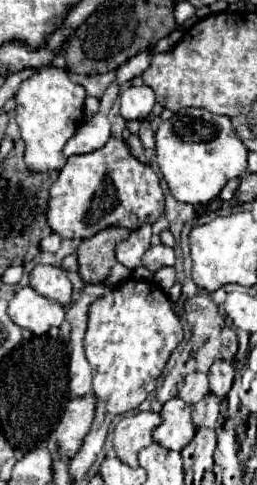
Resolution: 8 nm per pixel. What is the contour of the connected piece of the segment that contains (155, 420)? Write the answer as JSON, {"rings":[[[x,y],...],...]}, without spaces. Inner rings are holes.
{"rings":[[[154,411],[136,413],[130,417],[122,417],[114,427],[114,451],[116,455],[130,467],[138,467],[140,449],[148,447],[152,439],[152,431],[160,425],[162,417]]]}

